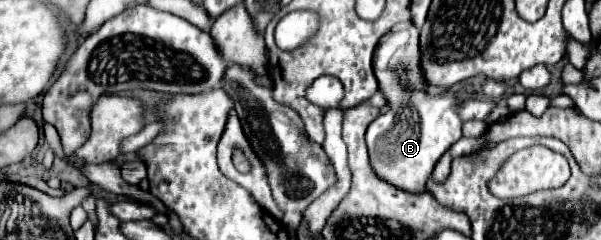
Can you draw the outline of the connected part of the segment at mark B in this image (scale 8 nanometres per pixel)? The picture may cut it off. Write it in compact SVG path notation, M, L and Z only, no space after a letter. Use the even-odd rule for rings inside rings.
M400 23L382 37L374 51L374 71L380 91L390 111L372 121L366 131L366 145L374 171L388 183L410 193L424 191L436 161L462 137L462 119L458 107L462 101L476 99L478 93L444 93L430 95L424 87L418 51L420 29L412 23Z

